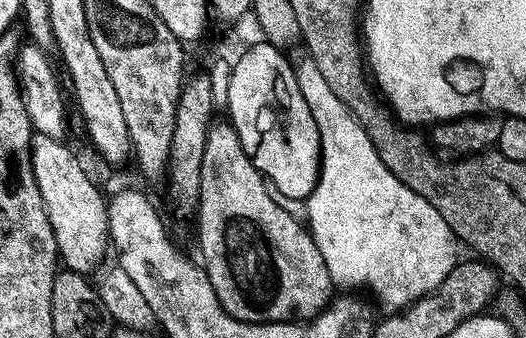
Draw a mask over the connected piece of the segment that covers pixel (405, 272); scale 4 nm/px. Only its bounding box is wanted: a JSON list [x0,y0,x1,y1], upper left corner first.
[293,54,460,313]

